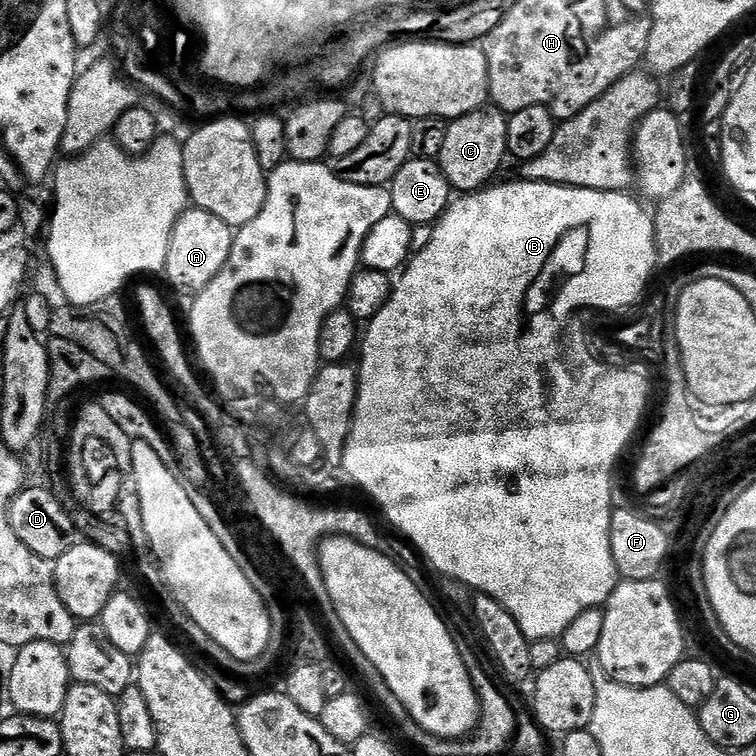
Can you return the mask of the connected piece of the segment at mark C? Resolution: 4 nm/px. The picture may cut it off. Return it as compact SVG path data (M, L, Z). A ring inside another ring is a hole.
M495 106L479 108L465 116L451 121L446 130L446 143L442 145L439 158L440 169L443 170L448 184L457 193L475 194L491 185L509 159L506 146L506 126L508 116ZM496 176L496 177L495 177Z

